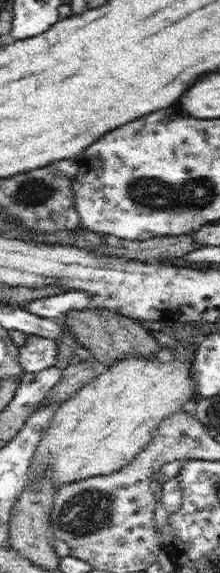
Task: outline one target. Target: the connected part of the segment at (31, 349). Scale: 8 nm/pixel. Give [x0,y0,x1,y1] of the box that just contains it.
[18,335,56,373]

